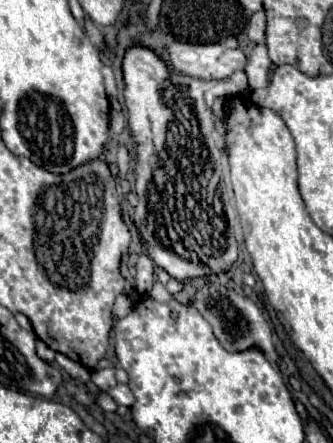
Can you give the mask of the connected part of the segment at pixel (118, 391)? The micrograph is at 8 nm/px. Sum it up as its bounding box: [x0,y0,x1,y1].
[108,384,134,406]

